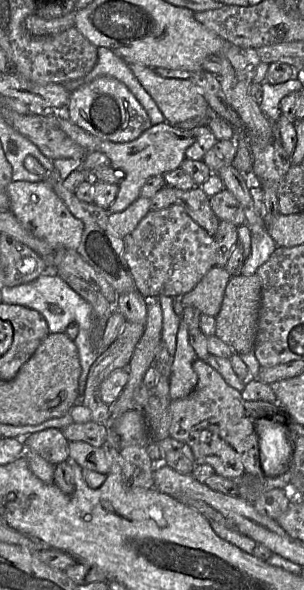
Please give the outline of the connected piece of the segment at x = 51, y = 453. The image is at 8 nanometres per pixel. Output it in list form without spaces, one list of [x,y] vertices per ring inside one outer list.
[[[49,428],[22,439],[25,447],[56,465],[69,460],[69,441],[60,429]]]

